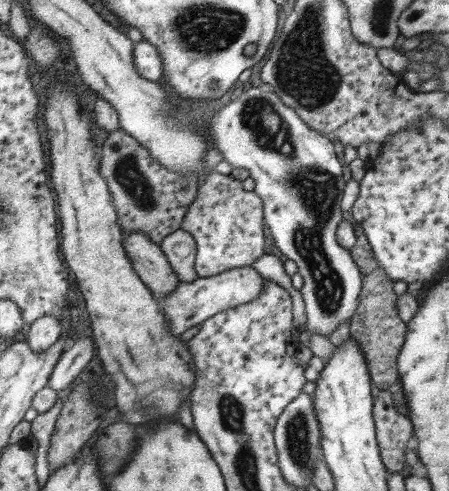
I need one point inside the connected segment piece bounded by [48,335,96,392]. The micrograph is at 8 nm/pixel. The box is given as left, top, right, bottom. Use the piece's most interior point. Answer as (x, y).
(73, 362)

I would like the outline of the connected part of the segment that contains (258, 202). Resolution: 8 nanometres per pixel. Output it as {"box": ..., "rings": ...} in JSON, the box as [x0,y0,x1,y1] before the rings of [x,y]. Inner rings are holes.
{"box":[181,171,265,278],"rings":[[[212,171],[200,185],[195,202],[181,228],[189,232],[197,242],[196,272],[200,278],[210,278],[237,268],[252,267],[265,255],[264,200],[244,187],[244,181]]]}

